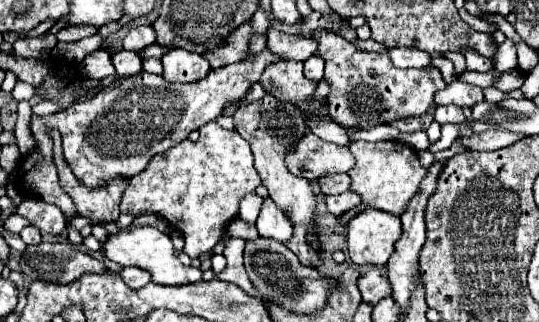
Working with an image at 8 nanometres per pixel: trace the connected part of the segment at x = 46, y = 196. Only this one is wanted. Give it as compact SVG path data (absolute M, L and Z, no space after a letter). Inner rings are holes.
M263 50L251 62L237 62L217 70L211 70L207 78L191 84L171 84L163 76L139 72L133 76L121 76L109 86L101 88L91 100L75 102L73 106L59 110L51 116L31 116L31 134L35 146L27 156L21 158L17 168L17 186L27 196L41 198L43 202L61 208L67 220L77 216L73 200L59 188L57 170L53 164L51 140L43 132L45 126L57 128L63 138L63 154L77 176L87 188L107 186L115 178L133 178L155 154L161 154L175 144L183 142L189 132L199 130L207 122L221 116L225 104L245 96L247 88L257 82L267 64L279 58L269 50Z

